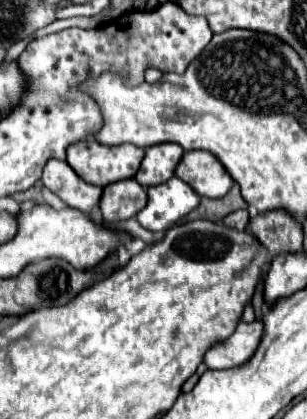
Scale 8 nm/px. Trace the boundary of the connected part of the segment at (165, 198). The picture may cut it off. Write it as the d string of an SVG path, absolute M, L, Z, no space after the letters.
M179 177L147 189L147 205L137 213L137 221L149 231L167 231L199 205L199 195Z

